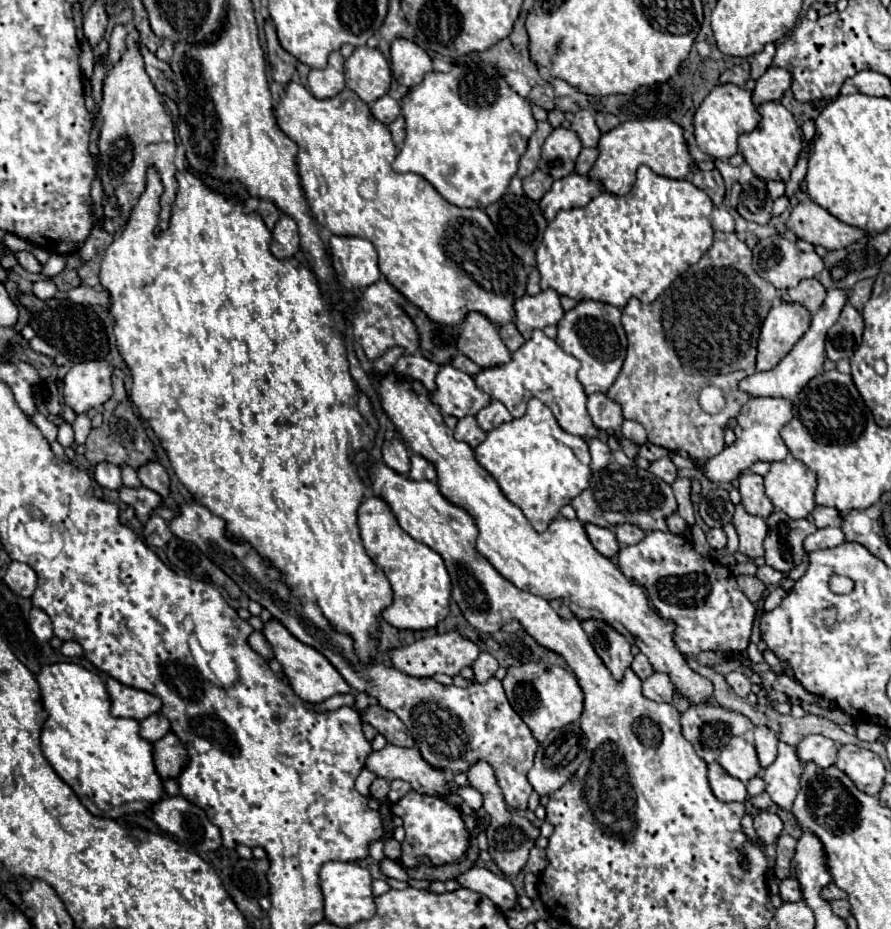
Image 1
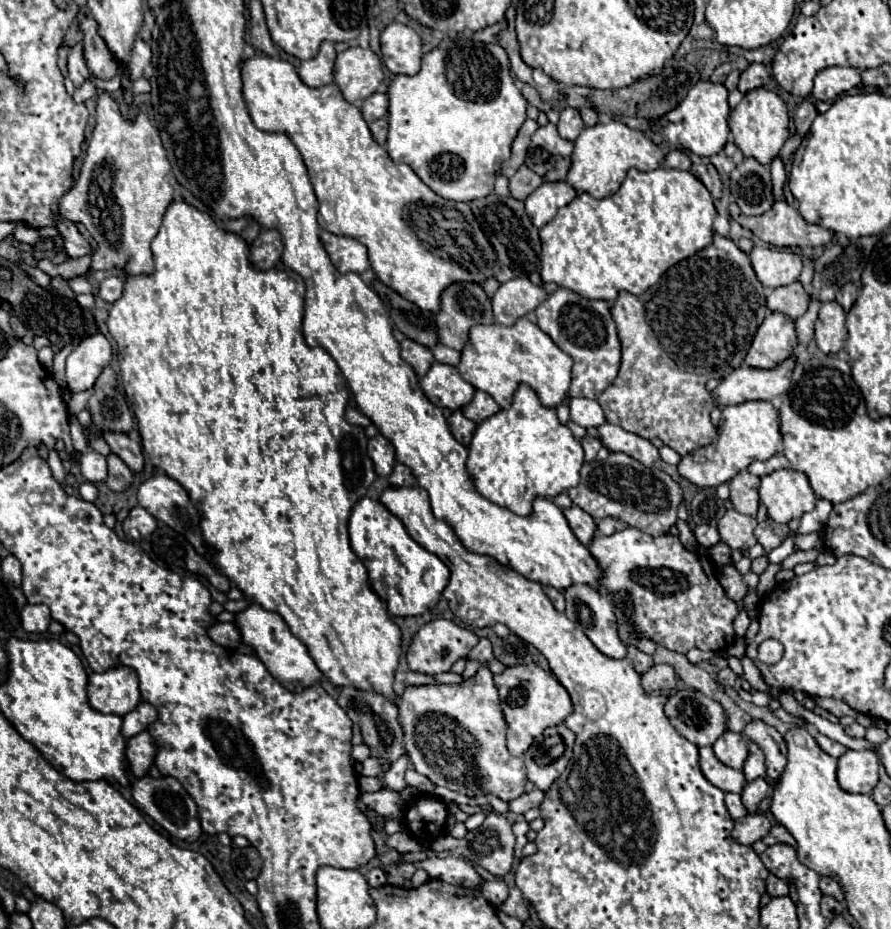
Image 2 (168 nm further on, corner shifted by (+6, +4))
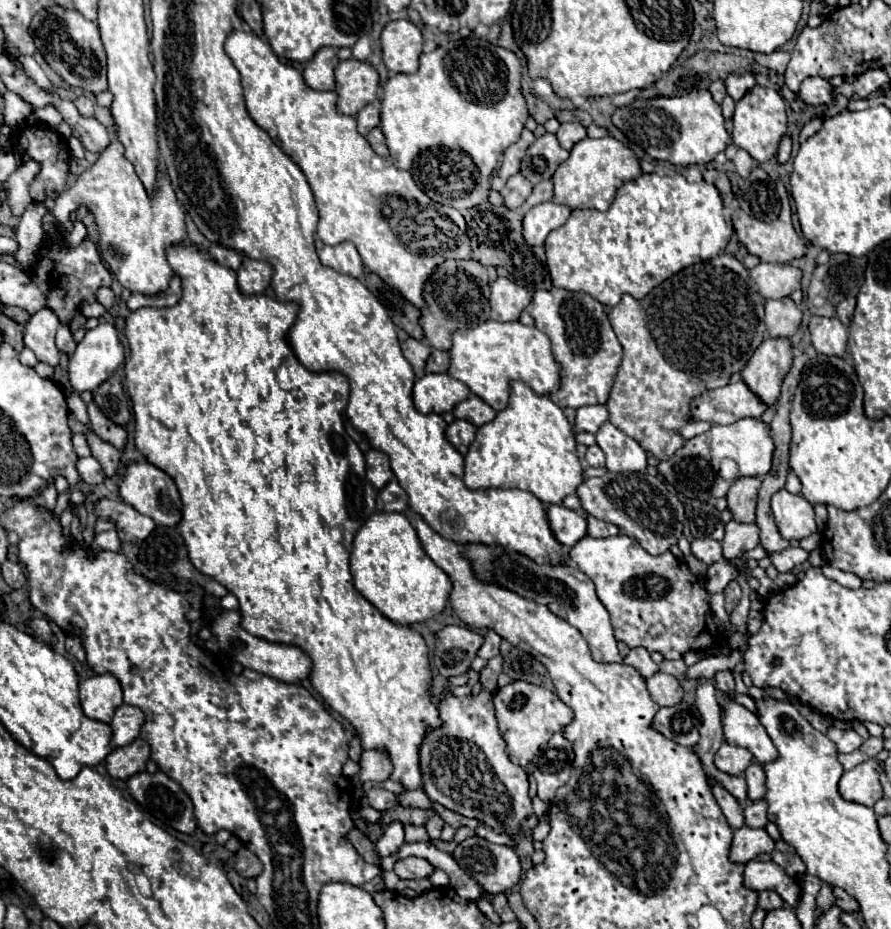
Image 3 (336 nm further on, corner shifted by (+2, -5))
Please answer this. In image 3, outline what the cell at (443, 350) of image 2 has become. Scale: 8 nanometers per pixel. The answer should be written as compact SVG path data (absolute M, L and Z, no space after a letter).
M432 349L432 355L428 357L426 361L426 373L446 373L448 369L448 359L450 355L446 351L440 351L440 349Z

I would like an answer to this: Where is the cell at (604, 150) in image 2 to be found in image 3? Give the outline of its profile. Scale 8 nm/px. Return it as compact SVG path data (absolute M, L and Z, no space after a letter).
M602 137L602 139L582 139L570 149L570 157L558 167L558 171L552 175L554 183L554 197L552 201L558 205L566 205L570 209L596 209L606 211L616 195L616 189L640 175L640 165L634 153L624 147L614 137Z

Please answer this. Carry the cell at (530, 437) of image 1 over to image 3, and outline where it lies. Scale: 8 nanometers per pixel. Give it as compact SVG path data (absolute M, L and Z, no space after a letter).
M512 381L508 407L502 409L490 423L480 425L476 431L476 439L470 443L470 449L464 457L464 483L470 489L488 489L488 487L512 489L516 487L516 489L530 491L542 503L562 503L566 495L576 493L582 481L584 481L582 465L576 455L574 431L564 411L556 403L552 403L546 395L534 393L526 383Z

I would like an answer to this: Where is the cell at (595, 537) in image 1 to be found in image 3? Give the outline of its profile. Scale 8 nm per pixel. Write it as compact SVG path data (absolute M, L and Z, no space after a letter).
M546 505L546 519L554 537L566 547L586 535L586 517L564 505Z

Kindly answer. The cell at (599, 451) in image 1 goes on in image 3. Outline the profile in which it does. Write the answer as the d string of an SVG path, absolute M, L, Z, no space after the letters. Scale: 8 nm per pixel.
M590 445L586 451L586 463L590 467L604 467L604 453L598 445Z

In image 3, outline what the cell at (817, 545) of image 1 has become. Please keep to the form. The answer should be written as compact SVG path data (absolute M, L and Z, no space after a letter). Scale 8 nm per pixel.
M788 547L786 551L768 553L768 559L778 569L778 573L786 573L786 571L792 571L796 565L802 565L808 559L808 553L802 547L798 547L798 549Z

